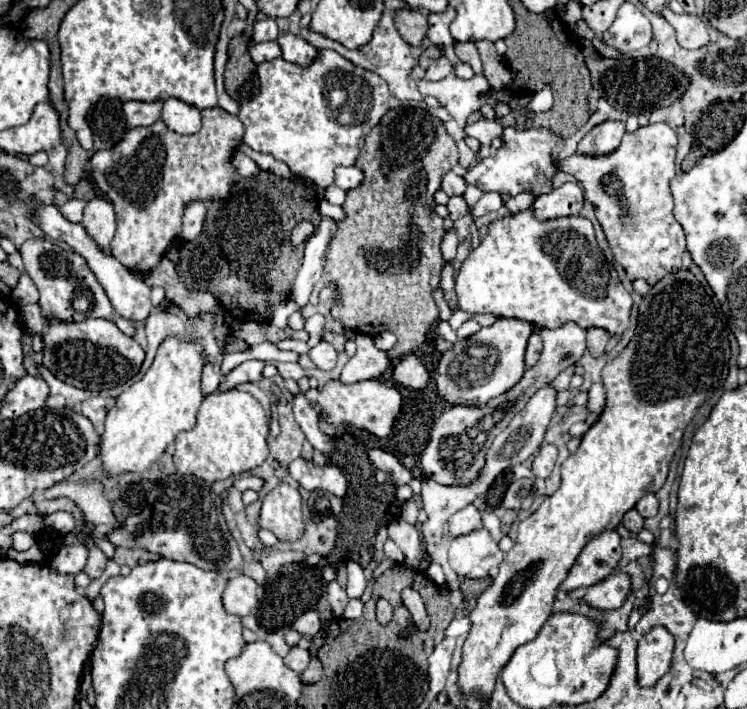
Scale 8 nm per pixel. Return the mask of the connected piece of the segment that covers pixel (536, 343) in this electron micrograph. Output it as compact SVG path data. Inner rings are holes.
M532 334L528 338L528 346L526 346L526 358L524 358L526 368L534 366L538 362L538 356L540 356L540 336L538 334Z

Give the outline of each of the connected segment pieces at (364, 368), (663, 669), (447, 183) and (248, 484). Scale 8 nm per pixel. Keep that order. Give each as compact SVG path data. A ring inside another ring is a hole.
M354 334L354 342L358 344L356 354L344 366L338 380L342 384L354 384L370 378L378 378L388 366L390 358L388 352L382 352L374 346L374 338L366 334Z
M664 626L652 628L638 642L638 684L648 688L654 686L668 670L674 652L674 638Z
M448 172L442 180L442 190L448 194L448 196L462 196L464 190L466 190L466 182L462 176L454 174L454 172Z
M246 476L246 478L236 480L234 486L236 486L238 490L256 490L256 492L260 492L262 486L264 486L264 478L258 478L258 476Z

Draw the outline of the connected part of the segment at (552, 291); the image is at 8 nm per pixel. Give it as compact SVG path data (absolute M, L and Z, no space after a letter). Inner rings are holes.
M532 208L494 220L488 226L486 238L482 238L478 248L470 250L462 262L454 292L458 310L468 314L492 314L496 318L518 318L540 328L560 328L566 322L576 322L584 330L598 326L610 334L622 334L628 328L632 308L632 298L624 290L614 266L608 264L598 242L594 244L592 222L584 216L538 220Z

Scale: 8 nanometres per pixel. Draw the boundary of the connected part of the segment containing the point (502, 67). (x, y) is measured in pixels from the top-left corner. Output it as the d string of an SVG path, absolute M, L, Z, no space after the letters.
M478 40L476 46L478 46L478 52L480 52L480 60L484 64L484 76L486 76L488 84L494 90L504 90L512 80L512 72L508 70L504 60L496 54L494 42Z

